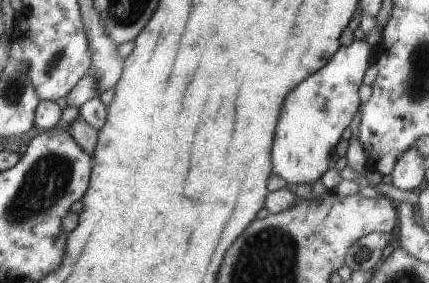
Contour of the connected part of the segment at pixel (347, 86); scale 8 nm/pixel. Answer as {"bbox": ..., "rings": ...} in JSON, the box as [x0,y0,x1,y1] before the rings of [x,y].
{"bbox":[272,39,375,186],"rings":[[[352,39],[347,46],[339,46],[338,50],[331,54],[330,60],[312,72],[306,80],[302,80],[284,100],[280,108],[280,118],[274,132],[272,142],[272,174],[282,178],[289,186],[293,184],[310,184],[318,180],[329,167],[330,156],[335,152],[334,148],[340,140],[340,134],[352,120],[359,104],[358,86],[362,82],[364,71],[368,68],[368,56],[375,55],[374,50],[365,40]]]}

